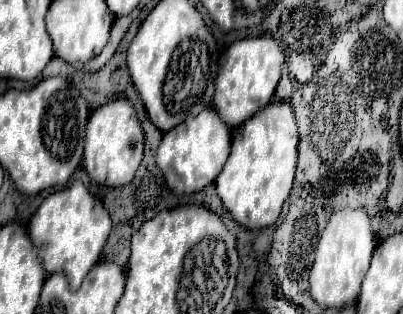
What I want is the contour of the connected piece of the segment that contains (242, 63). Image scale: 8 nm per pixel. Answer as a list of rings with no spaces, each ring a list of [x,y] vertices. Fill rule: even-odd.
[[[267,34],[259,38],[237,40],[225,50],[215,78],[213,106],[229,128],[237,128],[241,122],[245,122],[271,102],[275,86],[281,76],[281,64],[283,64],[283,52],[279,44]]]

